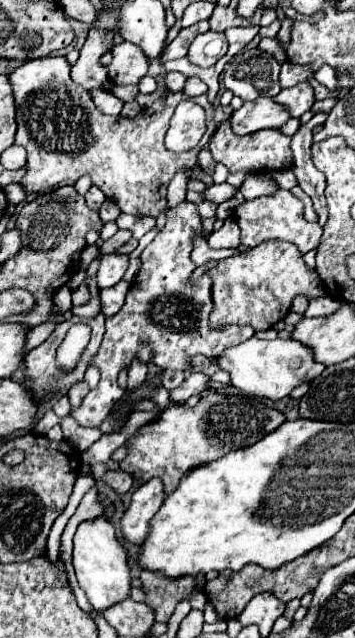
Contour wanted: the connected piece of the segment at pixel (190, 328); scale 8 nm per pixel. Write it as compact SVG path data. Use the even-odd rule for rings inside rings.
M179 203L177 207L171 207L165 211L167 223L165 227L157 233L157 237L143 249L141 253L141 271L137 273L135 281L131 283L129 291L127 291L127 299L123 309L113 315L111 319L105 321L105 337L101 343L101 349L95 357L95 367L101 369L101 381L95 389L91 389L91 393L83 399L81 407L77 411L71 413L71 417L81 425L81 427L97 427L109 413L113 403L117 403L123 395L125 389L119 387L117 377L119 371L129 369L131 361L137 357L141 363L149 365L155 363L161 369L189 369L189 357L195 355L205 355L209 359L219 357L227 347L235 345L235 343L243 343L249 337L253 337L253 327L251 325L231 325L231 327L221 327L221 329L211 329L209 327L209 309L213 309L213 297L211 297L211 277L209 275L201 275L197 279L191 279L191 273L195 271L195 263L191 261L191 251L193 251L193 239L197 235L203 235L207 239L207 235L203 233L203 225L201 225L201 215L197 211L195 203Z

